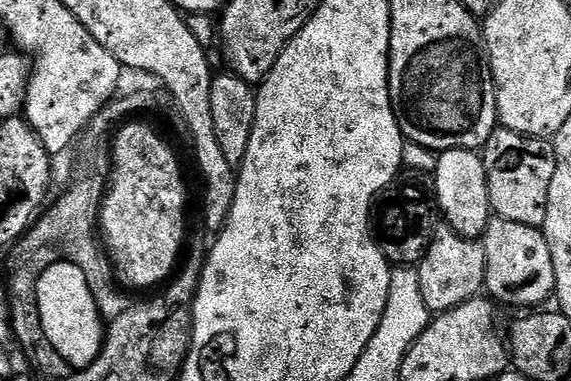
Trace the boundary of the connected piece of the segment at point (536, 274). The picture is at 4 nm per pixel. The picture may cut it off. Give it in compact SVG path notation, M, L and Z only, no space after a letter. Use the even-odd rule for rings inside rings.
M490 216L483 234L485 246L485 288L494 302L502 301L505 305L518 305L521 311L529 311L541 307L545 300L552 298L555 293L555 263L551 263L551 251L547 247L544 232L538 226L527 223L511 223L511 219Z

